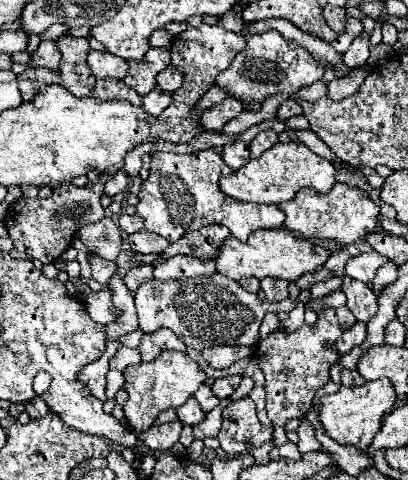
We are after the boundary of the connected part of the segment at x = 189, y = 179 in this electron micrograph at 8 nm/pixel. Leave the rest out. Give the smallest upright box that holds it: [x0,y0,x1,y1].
[137,149,285,241]

